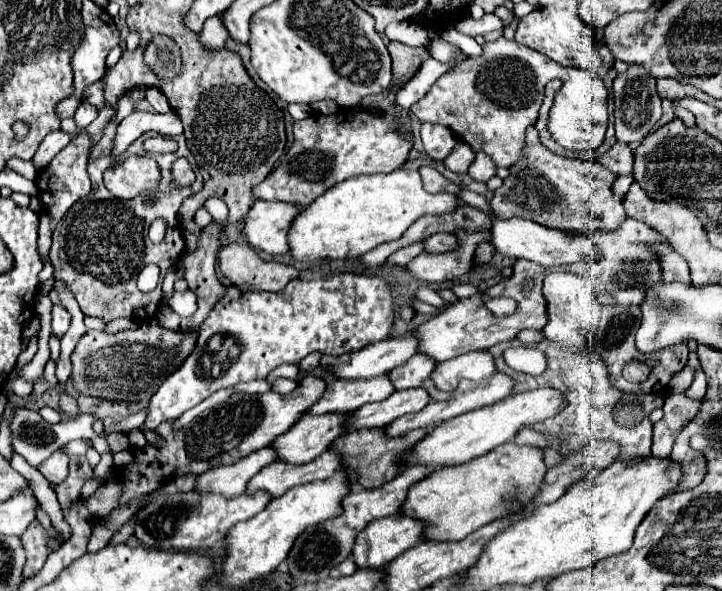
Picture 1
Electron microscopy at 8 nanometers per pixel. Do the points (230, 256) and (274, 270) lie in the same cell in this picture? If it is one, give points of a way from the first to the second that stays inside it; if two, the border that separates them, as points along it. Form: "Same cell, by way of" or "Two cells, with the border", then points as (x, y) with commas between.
Same cell, by way of (252, 271)

